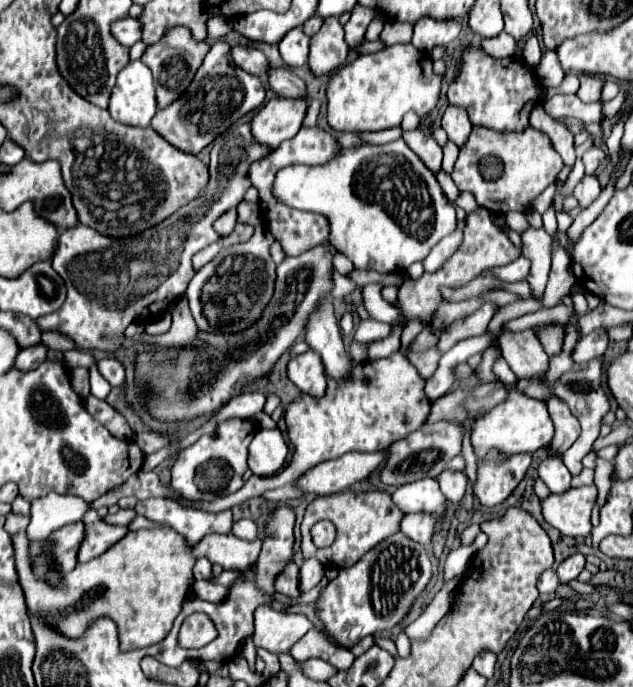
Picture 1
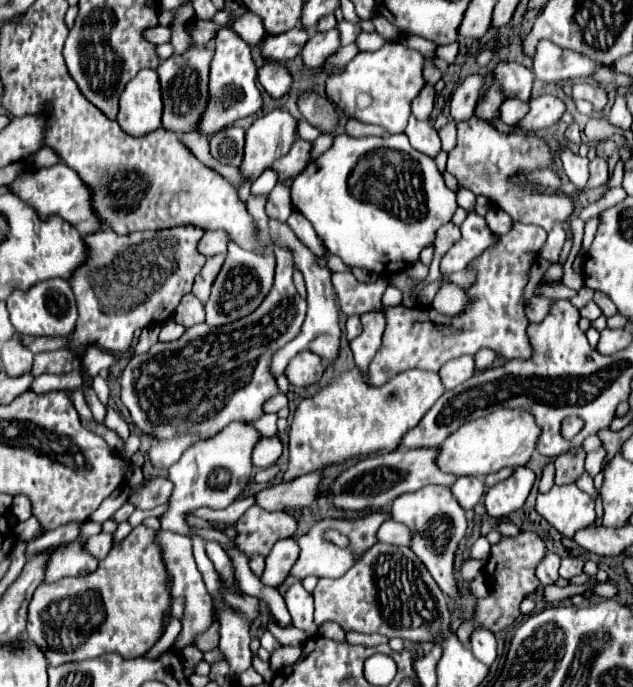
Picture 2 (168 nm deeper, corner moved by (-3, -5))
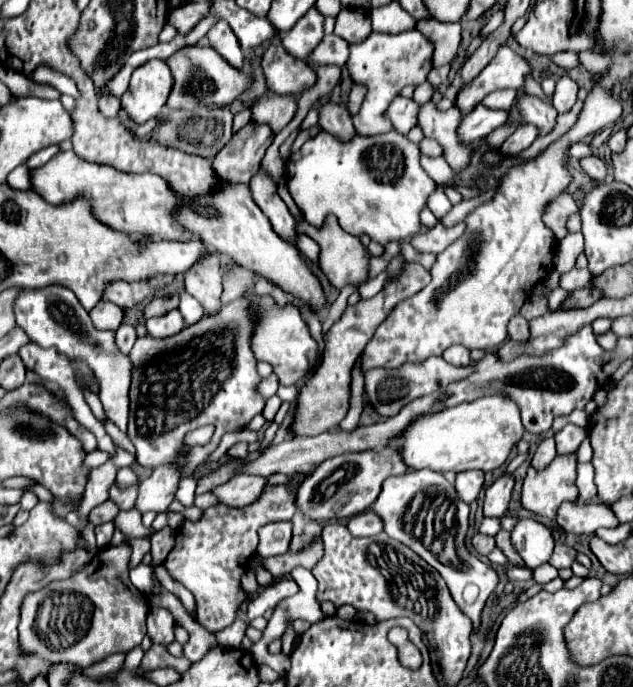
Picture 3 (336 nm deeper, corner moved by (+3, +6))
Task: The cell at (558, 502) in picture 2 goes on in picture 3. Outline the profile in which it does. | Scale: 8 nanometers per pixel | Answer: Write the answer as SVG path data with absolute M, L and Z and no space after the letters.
M567 454L555 456L543 470L529 468L521 492L523 508L553 520L561 502L577 502L575 466L577 456Z

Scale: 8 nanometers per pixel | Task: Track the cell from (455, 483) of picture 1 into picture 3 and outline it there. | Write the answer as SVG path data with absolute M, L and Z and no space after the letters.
M477 470L461 472L461 474L457 474L455 490L467 504L471 504L473 500L477 500L483 484L485 484L485 474L483 472L477 472Z

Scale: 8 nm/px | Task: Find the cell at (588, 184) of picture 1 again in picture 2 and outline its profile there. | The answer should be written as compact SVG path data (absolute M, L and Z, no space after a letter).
M565 149L561 153L561 161L563 161L563 169L565 169L569 181L581 191L587 185L587 181L589 181L589 171L587 171L589 159L573 155L569 149Z

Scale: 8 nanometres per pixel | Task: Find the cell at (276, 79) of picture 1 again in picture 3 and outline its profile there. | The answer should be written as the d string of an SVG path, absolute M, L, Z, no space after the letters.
M329 100L323 102L321 114L319 114L319 126L335 136L339 142L347 142L355 136L355 126L351 122L351 114L347 108L331 104Z

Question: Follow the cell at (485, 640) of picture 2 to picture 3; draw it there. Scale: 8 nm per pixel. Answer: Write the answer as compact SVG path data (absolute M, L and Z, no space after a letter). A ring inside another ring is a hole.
M409 470L401 476L385 480L381 494L373 502L371 510L383 520L383 530L393 538L417 552L427 564L441 572L447 582L457 606L479 624L481 610L489 594L497 588L501 576L493 566L481 562L465 546L465 536L469 530L469 506L455 492L455 486L445 480L443 474L433 470ZM449 514L449 524L445 516Z

